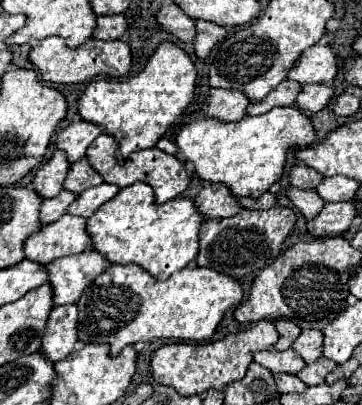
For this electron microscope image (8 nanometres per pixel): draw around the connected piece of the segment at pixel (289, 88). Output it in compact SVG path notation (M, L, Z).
M282 80L282 82L276 86L276 90L272 90L264 100L252 102L252 104L246 108L246 116L266 114L268 110L272 110L272 108L276 108L276 106L294 106L298 92L300 92L298 82Z

